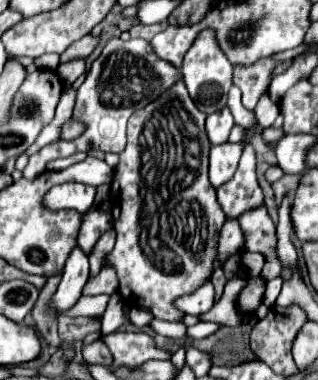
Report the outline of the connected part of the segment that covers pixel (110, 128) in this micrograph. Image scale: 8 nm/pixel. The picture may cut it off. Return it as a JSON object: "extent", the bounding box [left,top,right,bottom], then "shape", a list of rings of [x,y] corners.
{"extent":[22,37,182,179],"shape":[[[120,37],[108,39],[100,57],[94,59],[94,63],[90,65],[86,73],[84,83],[78,87],[78,93],[76,93],[76,105],[74,105],[72,119],[84,125],[84,133],[76,139],[70,139],[70,141],[60,139],[40,149],[36,155],[30,157],[26,169],[22,171],[24,177],[32,179],[46,169],[46,163],[54,159],[70,157],[74,153],[88,153],[92,149],[104,151],[104,153],[106,151],[120,153],[126,145],[128,117],[140,107],[148,105],[152,99],[156,99],[162,91],[166,91],[180,77],[182,75],[176,67],[158,59],[152,53],[150,43],[142,39],[130,39],[130,41],[122,41]]]}

